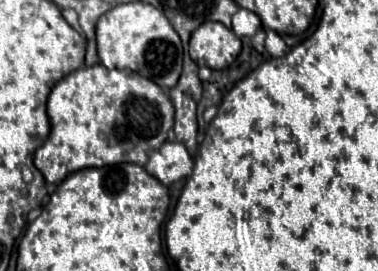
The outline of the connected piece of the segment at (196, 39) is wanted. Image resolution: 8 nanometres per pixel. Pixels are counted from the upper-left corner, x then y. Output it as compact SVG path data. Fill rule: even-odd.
M203 22L189 40L189 56L211 70L227 68L239 54L241 40L221 22Z

